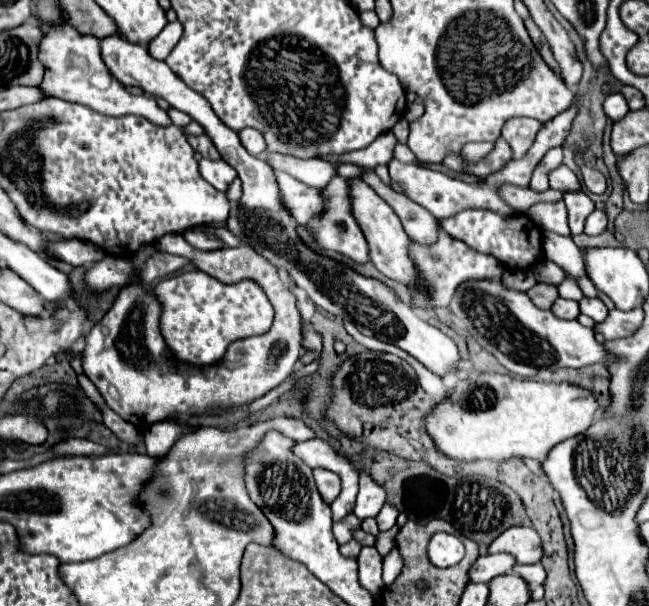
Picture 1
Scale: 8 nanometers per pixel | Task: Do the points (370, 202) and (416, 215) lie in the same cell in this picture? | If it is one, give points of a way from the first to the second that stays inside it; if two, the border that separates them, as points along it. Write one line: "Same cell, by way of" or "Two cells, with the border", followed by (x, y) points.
Two cells, with the border (360, 178), (394, 209), (394, 212), (400, 217), (402, 226), (407, 232), (409, 239), (411, 239)

